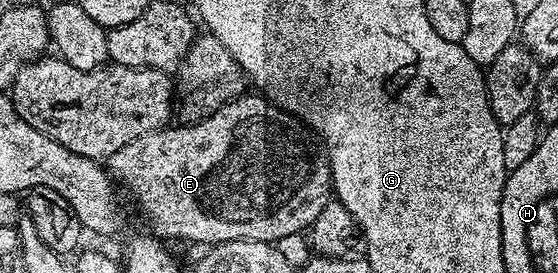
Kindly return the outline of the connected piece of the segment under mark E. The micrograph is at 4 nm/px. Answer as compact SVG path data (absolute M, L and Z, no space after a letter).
M244 93L238 95L233 101L221 105L217 113L205 117L196 123L186 125L168 125L160 131L145 133L137 137L137 141L129 141L125 149L117 149L107 160L105 166L114 182L120 188L135 194L135 199L139 202L141 210L147 214L147 223L152 232L164 241L171 239L184 239L187 243L203 243L202 245L214 245L225 241L237 241L238 239L248 239L249 241L265 241L266 243L278 244L279 239L287 239L290 235L299 235L306 232L325 209L327 203L332 202L333 192L331 189L331 166L327 160L327 149L322 146L311 128L305 126L295 115L290 115L288 111L283 111L268 99L263 98L258 93Z

